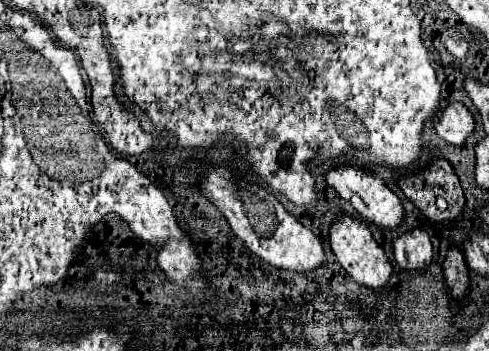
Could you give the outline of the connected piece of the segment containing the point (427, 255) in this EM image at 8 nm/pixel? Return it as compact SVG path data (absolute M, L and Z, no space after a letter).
M413 228L393 238L393 254L403 270L425 268L431 262L431 240L423 228Z

